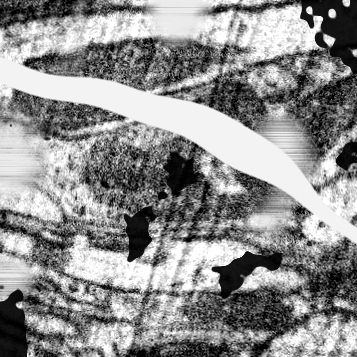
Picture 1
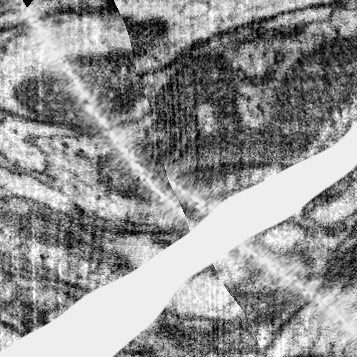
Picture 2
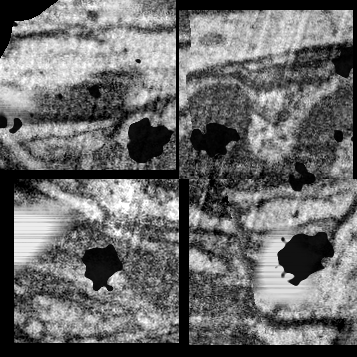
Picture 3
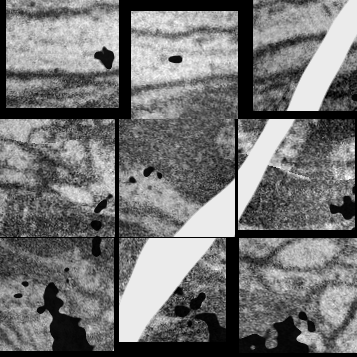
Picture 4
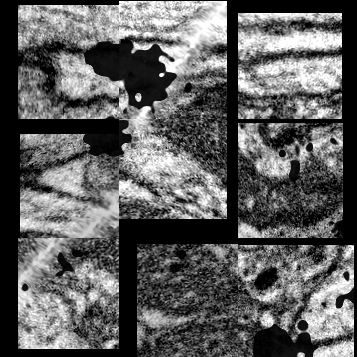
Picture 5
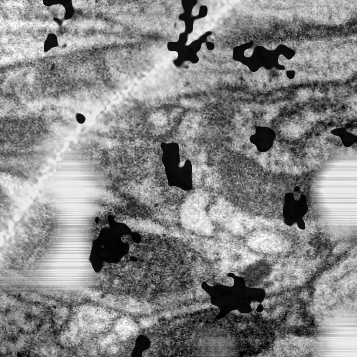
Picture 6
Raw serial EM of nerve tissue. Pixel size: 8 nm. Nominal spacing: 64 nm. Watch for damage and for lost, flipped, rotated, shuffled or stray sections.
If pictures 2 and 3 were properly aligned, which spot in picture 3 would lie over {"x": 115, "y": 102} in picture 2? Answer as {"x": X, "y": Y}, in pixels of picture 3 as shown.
{"x": 119, "y": 104}

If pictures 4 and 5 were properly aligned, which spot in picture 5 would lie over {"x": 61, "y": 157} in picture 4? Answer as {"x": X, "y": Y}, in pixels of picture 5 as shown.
{"x": 82, "y": 194}

